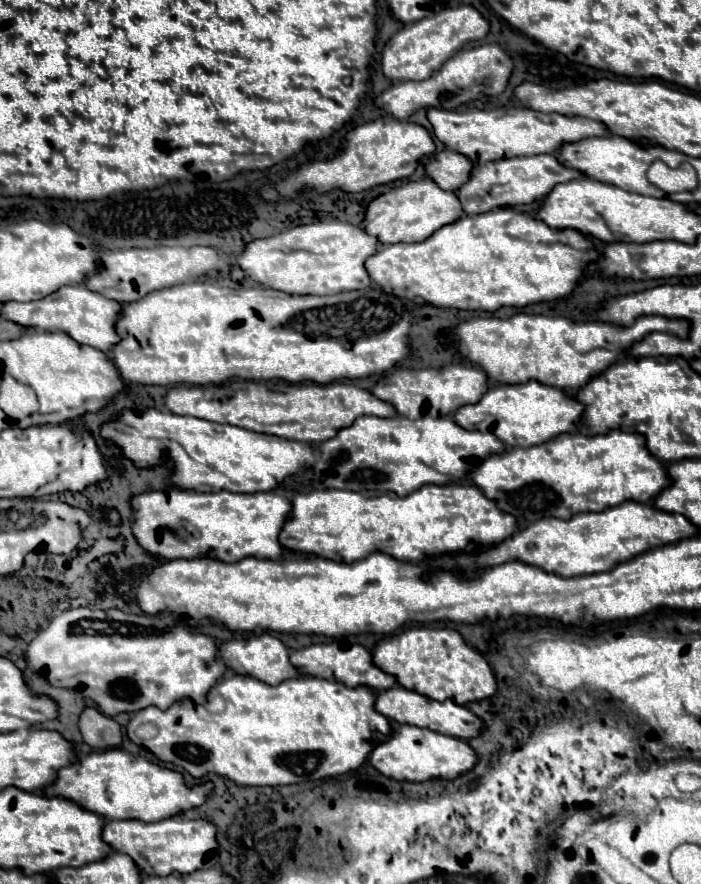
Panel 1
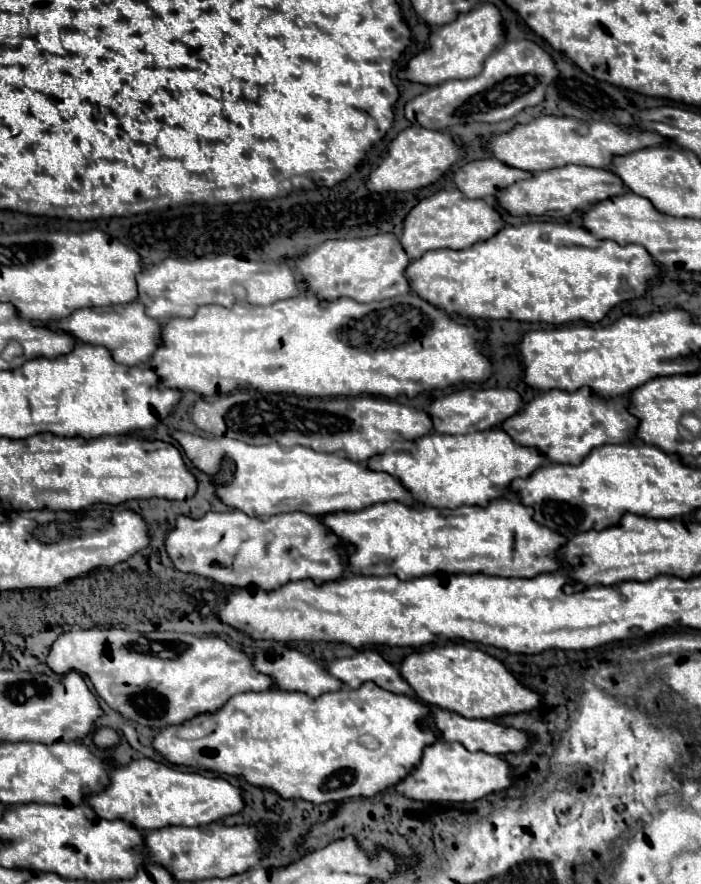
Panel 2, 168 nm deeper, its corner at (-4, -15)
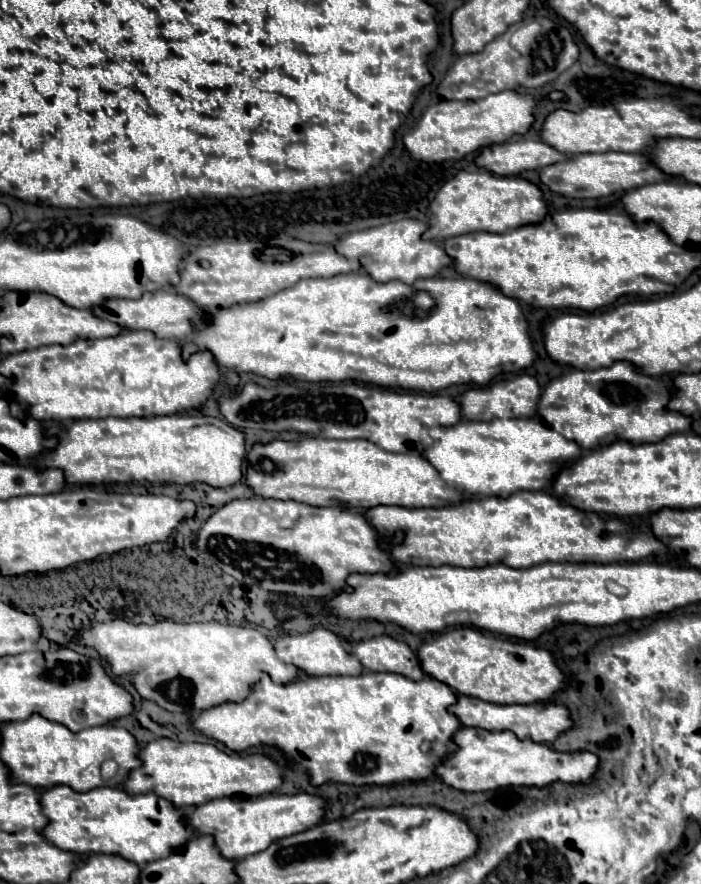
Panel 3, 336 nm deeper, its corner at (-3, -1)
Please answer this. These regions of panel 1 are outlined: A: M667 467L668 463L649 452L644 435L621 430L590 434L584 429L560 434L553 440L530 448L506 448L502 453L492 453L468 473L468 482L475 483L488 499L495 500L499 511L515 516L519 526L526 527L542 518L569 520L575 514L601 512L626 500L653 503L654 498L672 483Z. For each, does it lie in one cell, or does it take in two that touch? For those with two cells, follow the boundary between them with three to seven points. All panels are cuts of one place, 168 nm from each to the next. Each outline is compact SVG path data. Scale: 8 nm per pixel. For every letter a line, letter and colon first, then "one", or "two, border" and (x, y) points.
A: one

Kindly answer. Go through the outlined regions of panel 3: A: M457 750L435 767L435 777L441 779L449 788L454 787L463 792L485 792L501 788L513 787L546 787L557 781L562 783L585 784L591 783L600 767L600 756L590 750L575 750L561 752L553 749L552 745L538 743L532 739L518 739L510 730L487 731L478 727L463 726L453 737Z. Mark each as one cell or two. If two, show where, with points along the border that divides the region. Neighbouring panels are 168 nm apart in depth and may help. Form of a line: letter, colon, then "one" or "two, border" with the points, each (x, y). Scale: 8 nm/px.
A: one

